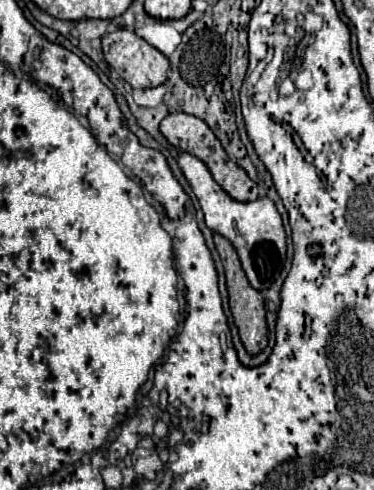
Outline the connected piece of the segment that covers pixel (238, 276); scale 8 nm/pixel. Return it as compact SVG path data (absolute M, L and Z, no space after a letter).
M219 233L213 235L215 239L215 245L217 245L217 251L223 259L223 267L225 267L225 277L227 277L227 291L229 291L229 307L233 311L233 319L235 319L235 325L239 327L239 335L241 335L241 341L245 345L245 349L249 351L249 355L257 355L261 353L265 347L267 347L267 321L265 321L265 305L263 305L263 297L257 289L253 289L245 277L245 271L239 263L239 257L233 249L233 245Z

